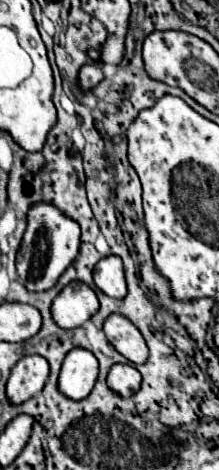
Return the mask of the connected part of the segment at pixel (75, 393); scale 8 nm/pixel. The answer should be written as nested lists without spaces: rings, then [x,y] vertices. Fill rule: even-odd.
[[[72,348],[62,364],[58,388],[72,400],[82,400],[94,388],[98,378],[98,360],[90,350]]]

